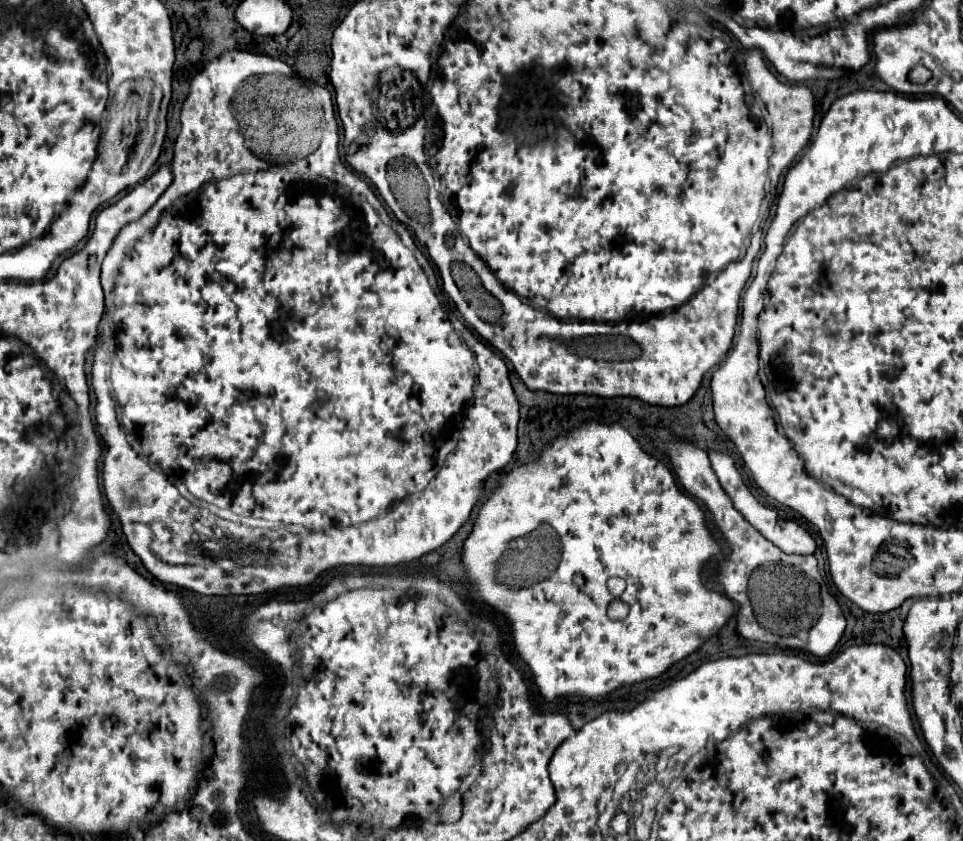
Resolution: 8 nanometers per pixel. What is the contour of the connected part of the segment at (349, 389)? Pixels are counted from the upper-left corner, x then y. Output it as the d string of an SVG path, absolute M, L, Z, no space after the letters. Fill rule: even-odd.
M228 50L222 56L210 60L192 78L188 98L182 104L180 122L182 122L182 130L176 138L174 160L172 160L174 180L170 188L158 198L158 202L140 220L140 224L152 224L152 228L148 228L148 232L144 232L144 236L140 236L140 240L132 244L132 252L128 246L126 248L112 246L102 262L102 284L112 288L114 284L118 286L114 288L114 292L106 292L108 304L106 304L102 326L106 324L108 328L98 328L98 342L102 340L100 346L104 346L106 350L98 350L98 344L96 344L94 362L92 362L92 382L94 382L92 386L96 390L96 400L98 400L96 404L98 434L106 444L104 462L102 462L104 494L108 498L110 508L118 514L122 522L122 530L130 548L140 556L146 570L152 576L156 576L160 582L186 586L188 590L194 590L206 596L240 596L240 594L248 596L248 594L272 592L284 586L308 586L314 582L316 576L336 566L344 566L344 564L396 566L410 560L418 560L424 554L438 550L468 520L474 504L478 502L484 480L492 472L504 468L514 456L518 442L520 412L518 412L519 403L512 390L504 360L498 354L494 354L490 348L486 348L480 342L480 338L476 338L458 320L452 320L446 316L440 304L440 296L434 294L435 288L438 287L436 273L430 261L417 247L414 238L410 239L410 232L406 226L396 220L380 220L376 210L368 204L366 194L372 194L370 186L360 176L356 176L348 166L344 166L340 160L338 122L334 116L332 96L324 86L312 80L298 78L294 70L288 64L284 64L284 60L280 64L272 64L272 56L266 56L266 54ZM310 132L312 134L324 132L324 136L332 136L332 140L320 140L322 144L312 150L314 154L310 154ZM458 430L460 430L460 438L454 450L444 456L444 464L442 464L440 450ZM250 528L264 528L264 530L276 530L276 532L288 530L288 532L282 532L284 536L278 538L278 546L288 546L290 544L288 538L292 538L292 546L296 548L296 552L294 556L292 552L288 554L276 552L279 558L274 560L276 564L272 566L288 564L288 568L284 568L280 576L272 576L272 572L248 572L248 568L236 566L232 560L228 560L231 559L230 554L225 553L223 557L206 556L206 552L203 553L197 546L200 532L205 532L208 539L236 539L238 534L249 533L249 531L251 533Z

